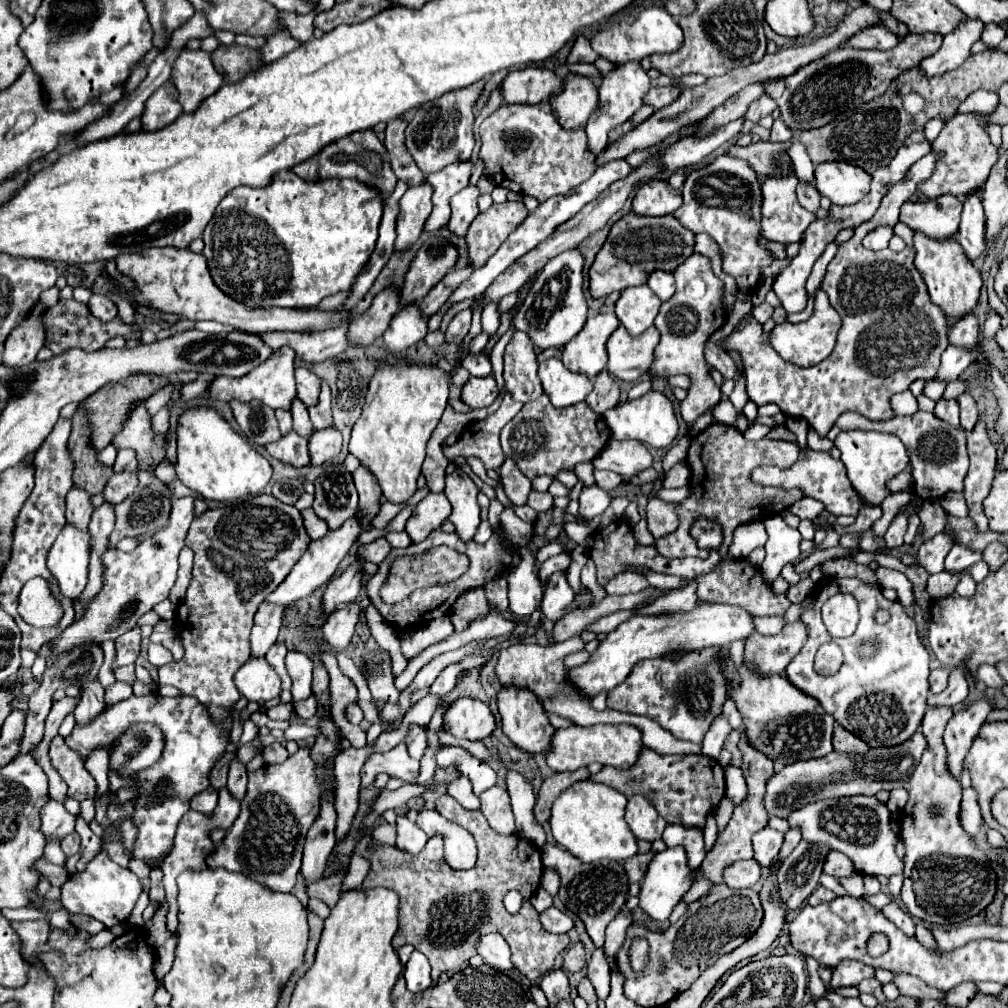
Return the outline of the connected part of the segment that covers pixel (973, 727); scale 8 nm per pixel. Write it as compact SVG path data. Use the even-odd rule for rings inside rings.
M978 700L978 702L970 704L968 708L964 708L962 712L954 714L946 726L946 732L944 732L944 744L948 750L946 768L948 768L950 776L954 776L956 780L960 778L964 756L968 754L980 726L986 720L986 716L990 714L990 710L992 708L990 708L988 700Z

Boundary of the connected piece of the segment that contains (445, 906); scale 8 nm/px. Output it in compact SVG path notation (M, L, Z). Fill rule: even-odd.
M448 794L436 801L436 810L444 818L472 832L478 846L478 862L474 868L454 870L448 866L442 858L442 840L430 840L418 856L406 854L394 846L380 846L370 852L370 838L366 834L354 848L354 854L370 860L370 872L360 888L370 890L382 886L400 896L400 926L392 946L400 948L402 944L412 944L420 950L430 960L432 980L436 982L442 972L458 972L468 966L468 958L474 954L478 936L498 932L512 950L514 968L536 984L544 972L553 968L554 958L568 946L568 936L546 932L540 924L538 912L532 904L528 904L540 886L540 850L518 834L500 836L492 832L480 810L470 812ZM510 890L518 890L526 902L518 914L510 914L502 904Z

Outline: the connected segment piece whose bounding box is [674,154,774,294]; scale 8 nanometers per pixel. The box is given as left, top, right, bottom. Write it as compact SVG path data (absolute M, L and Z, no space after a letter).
M722 154L718 156L710 166L704 166L700 170L692 170L682 186L682 194L684 194L684 204L674 212L674 218L678 218L678 222L692 230L694 234L706 232L718 246L720 246L720 254L722 254L722 270L726 274L730 274L736 280L738 292L742 294L754 294L760 286L762 280L762 268L774 262L774 254L770 250L766 250L762 246L762 190L760 190L760 180L754 172L754 168L750 168L744 160Z

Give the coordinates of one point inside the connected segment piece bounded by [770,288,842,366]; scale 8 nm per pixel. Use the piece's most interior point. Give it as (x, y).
(807, 343)

